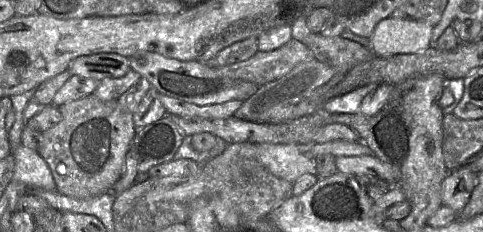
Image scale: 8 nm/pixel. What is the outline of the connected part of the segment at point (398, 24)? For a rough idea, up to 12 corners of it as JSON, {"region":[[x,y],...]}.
{"region":[[389,17],[369,38],[375,57],[420,53],[433,27]]}

